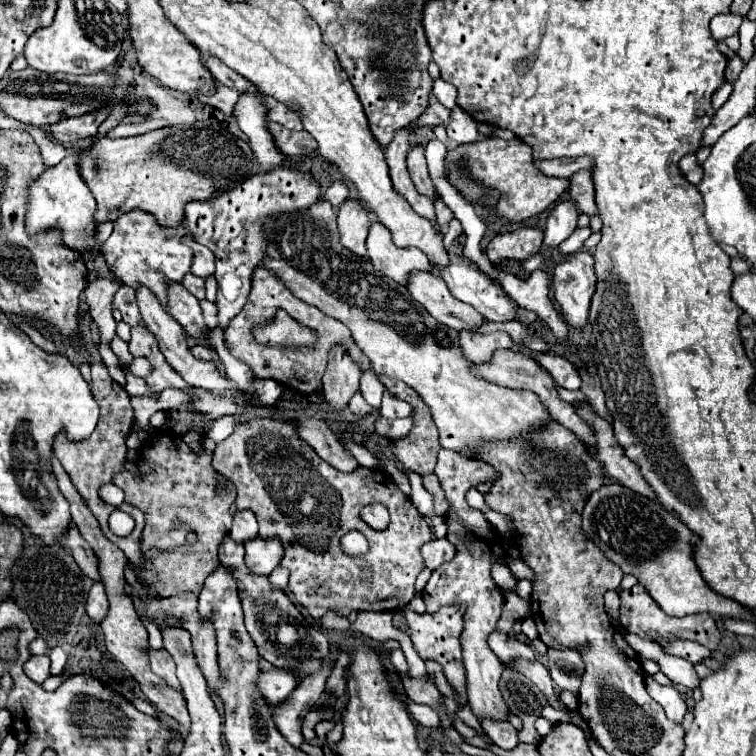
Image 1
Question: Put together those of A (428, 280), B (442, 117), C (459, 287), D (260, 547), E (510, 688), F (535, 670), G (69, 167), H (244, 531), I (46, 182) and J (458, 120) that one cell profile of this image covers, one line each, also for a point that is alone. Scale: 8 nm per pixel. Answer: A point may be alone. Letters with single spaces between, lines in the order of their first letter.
A
B
C
D
E
F
G I
H
J

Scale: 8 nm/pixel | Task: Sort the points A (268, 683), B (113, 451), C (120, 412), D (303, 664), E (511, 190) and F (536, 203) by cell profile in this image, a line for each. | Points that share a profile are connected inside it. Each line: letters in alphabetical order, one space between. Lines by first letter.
A
B C
D
E F

